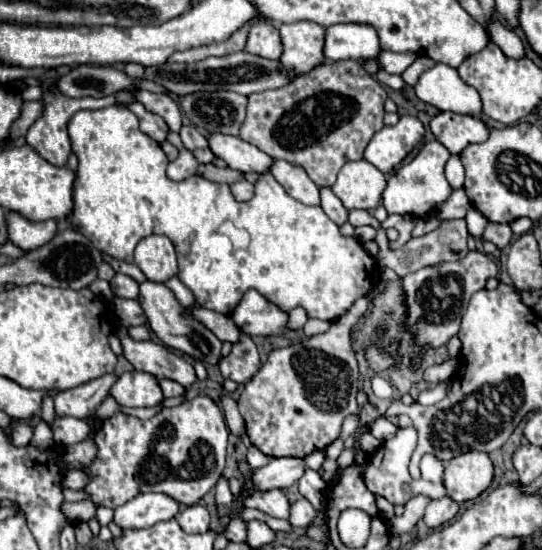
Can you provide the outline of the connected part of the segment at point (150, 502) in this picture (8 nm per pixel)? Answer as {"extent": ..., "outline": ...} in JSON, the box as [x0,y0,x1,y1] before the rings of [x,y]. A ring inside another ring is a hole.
{"extent":[115,494,179,530],"outline":[[[139,494],[115,510],[115,524],[123,530],[149,528],[161,520],[171,520],[179,512],[179,504],[167,494]]]}

